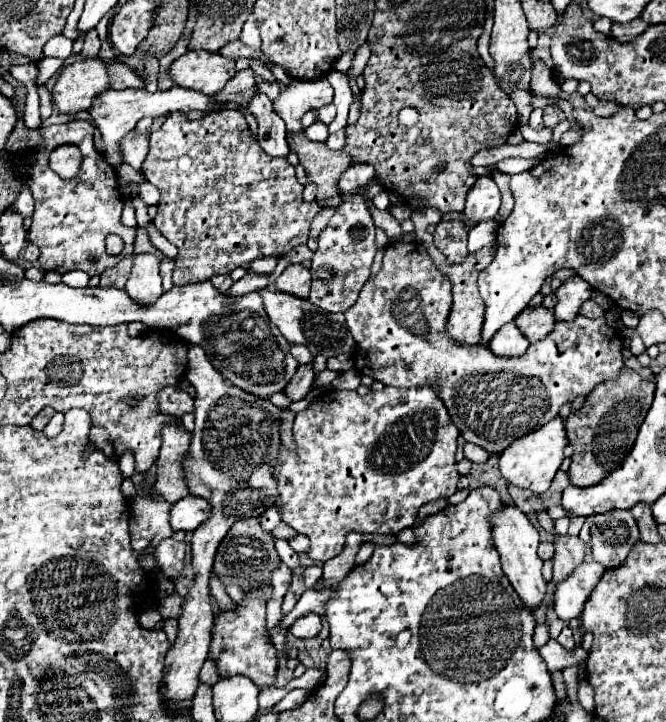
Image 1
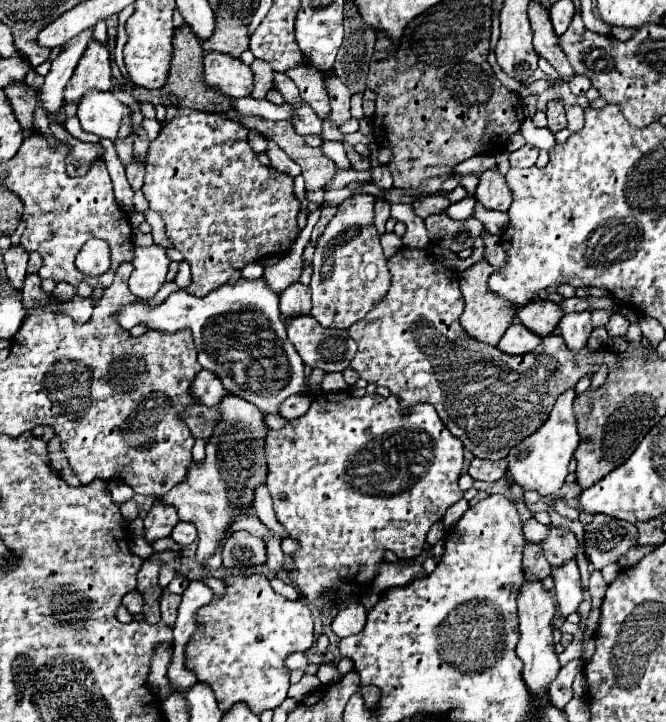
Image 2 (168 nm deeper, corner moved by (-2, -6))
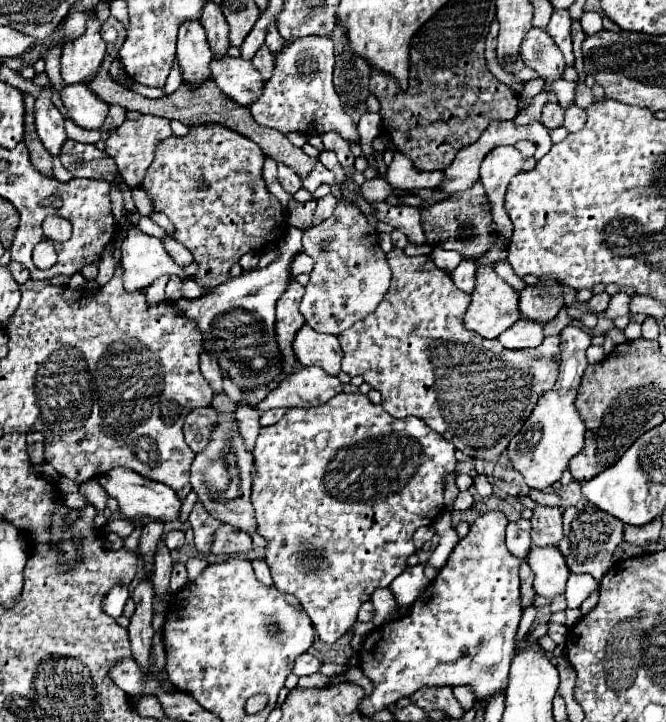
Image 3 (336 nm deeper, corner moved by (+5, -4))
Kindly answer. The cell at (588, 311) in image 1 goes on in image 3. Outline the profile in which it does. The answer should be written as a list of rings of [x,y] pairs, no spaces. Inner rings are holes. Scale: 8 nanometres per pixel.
[[[615,293],[615,295],[611,295],[611,301],[609,301],[607,309],[603,311],[603,317],[615,321],[617,317],[629,315],[629,299],[631,297],[627,293]]]

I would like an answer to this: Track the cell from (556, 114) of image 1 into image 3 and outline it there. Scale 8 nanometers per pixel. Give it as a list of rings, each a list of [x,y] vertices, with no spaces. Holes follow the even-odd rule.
[[[545,103],[543,107],[543,115],[541,115],[541,123],[547,129],[555,129],[563,125],[563,107],[559,103]]]

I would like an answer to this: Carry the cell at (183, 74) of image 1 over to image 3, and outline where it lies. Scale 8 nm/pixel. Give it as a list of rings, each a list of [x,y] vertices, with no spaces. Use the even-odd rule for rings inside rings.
[[[225,55],[213,57],[209,67],[217,87],[239,105],[251,105],[261,95],[261,85],[265,85],[265,81],[261,81],[261,75],[253,69],[251,61]]]

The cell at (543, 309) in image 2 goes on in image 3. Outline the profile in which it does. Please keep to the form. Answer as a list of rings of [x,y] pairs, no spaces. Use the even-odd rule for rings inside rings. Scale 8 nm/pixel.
[[[541,279],[537,285],[525,287],[519,299],[521,317],[539,323],[551,321],[561,307],[563,307],[563,287],[559,281],[549,279]]]

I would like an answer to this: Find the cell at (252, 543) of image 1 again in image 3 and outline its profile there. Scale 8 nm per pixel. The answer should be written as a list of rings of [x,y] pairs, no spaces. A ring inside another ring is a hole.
[[[221,525],[215,533],[213,553],[215,555],[233,555],[233,553],[249,553],[253,549],[253,541],[247,533],[233,529],[231,525]]]

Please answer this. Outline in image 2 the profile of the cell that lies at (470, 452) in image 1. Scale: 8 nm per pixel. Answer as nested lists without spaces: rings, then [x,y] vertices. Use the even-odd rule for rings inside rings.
[[[474,459],[468,473],[472,475],[472,479],[480,479],[480,481],[498,481],[506,475],[508,471],[508,463],[504,459],[500,461],[484,461],[484,459]]]

